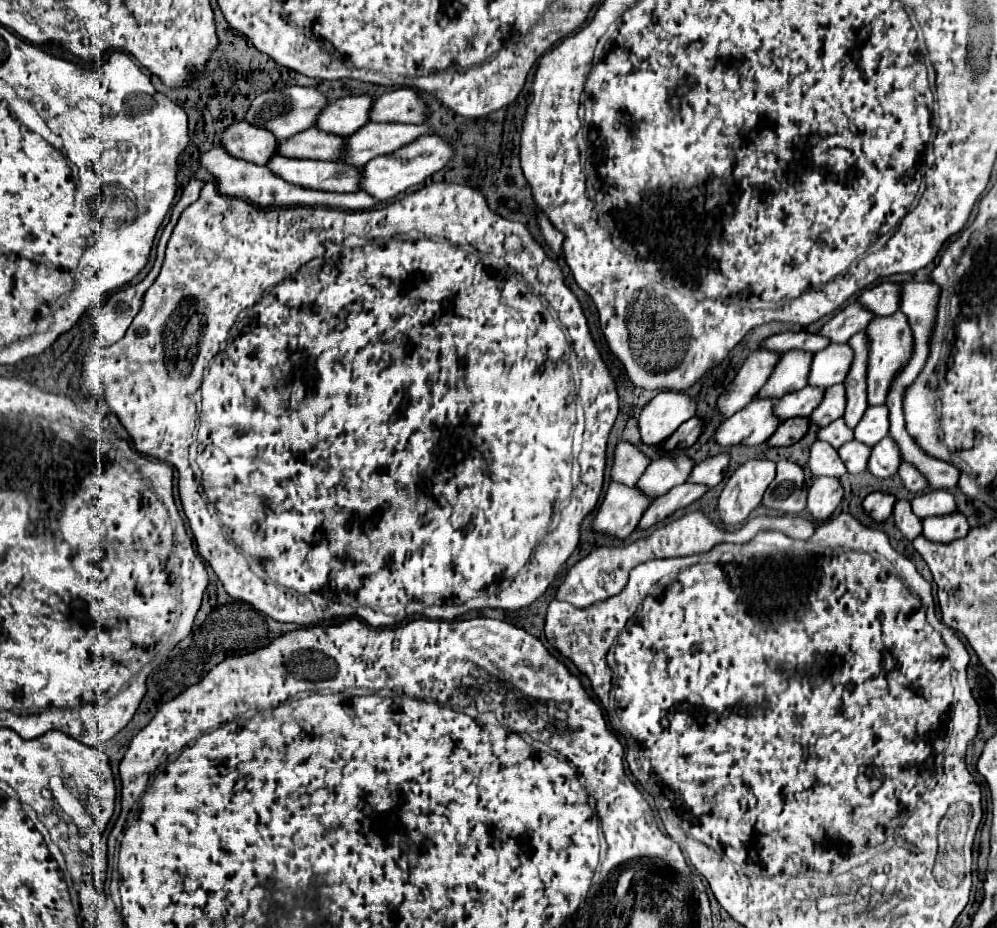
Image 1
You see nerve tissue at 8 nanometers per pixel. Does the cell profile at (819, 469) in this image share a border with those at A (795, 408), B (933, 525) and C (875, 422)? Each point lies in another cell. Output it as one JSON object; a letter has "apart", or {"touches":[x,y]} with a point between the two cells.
{"A":"apart","B":"apart","C":"apart"}

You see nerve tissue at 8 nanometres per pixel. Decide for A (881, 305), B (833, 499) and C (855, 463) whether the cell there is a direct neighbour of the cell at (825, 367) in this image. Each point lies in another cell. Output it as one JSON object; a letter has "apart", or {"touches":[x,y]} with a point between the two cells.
{"A":"apart","B":"apart","C":"apart"}

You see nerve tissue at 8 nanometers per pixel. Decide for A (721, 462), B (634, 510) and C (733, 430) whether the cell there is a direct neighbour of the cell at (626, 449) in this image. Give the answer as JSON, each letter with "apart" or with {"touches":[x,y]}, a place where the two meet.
{"A":"apart","B":{"touches":[622,484]},"C":"apart"}

